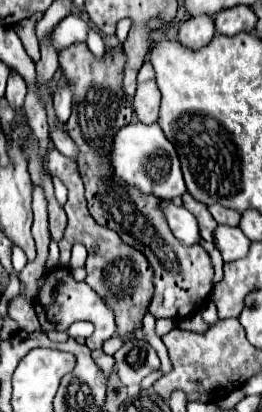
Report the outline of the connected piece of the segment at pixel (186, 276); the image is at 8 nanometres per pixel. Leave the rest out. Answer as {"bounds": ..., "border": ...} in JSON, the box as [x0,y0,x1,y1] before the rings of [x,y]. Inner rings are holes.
{"bounds":[59,42,213,319],"border":[[[83,42],[71,44],[59,52],[59,66],[73,90],[73,112],[65,126],[81,152],[77,166],[85,184],[85,198],[91,216],[101,226],[115,230],[125,244],[145,254],[153,266],[155,292],[149,312],[155,318],[175,319],[178,315],[179,318],[185,318],[196,309],[198,303],[210,295],[213,288],[213,266],[203,246],[185,246],[183,242],[177,242],[165,222],[165,216],[161,210],[157,210],[157,196],[143,194],[113,174],[109,158],[109,152],[113,150],[113,138],[123,126],[133,122],[133,108],[127,102],[121,86],[123,64],[125,54],[119,50],[105,54],[103,60],[97,62],[97,58]],[[175,296],[179,296],[177,304]]]}

